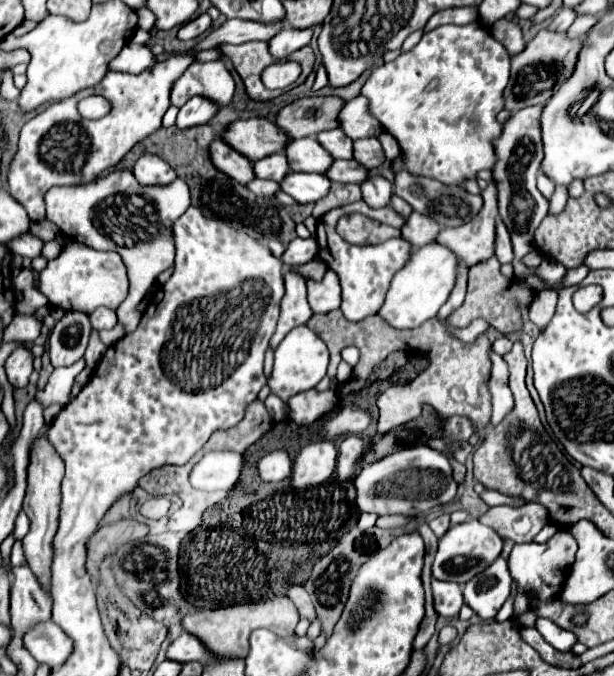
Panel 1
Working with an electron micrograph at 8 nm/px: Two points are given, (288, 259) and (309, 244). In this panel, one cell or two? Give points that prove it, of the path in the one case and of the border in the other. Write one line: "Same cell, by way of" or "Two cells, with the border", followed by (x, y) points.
Same cell, by way of (296, 250)

